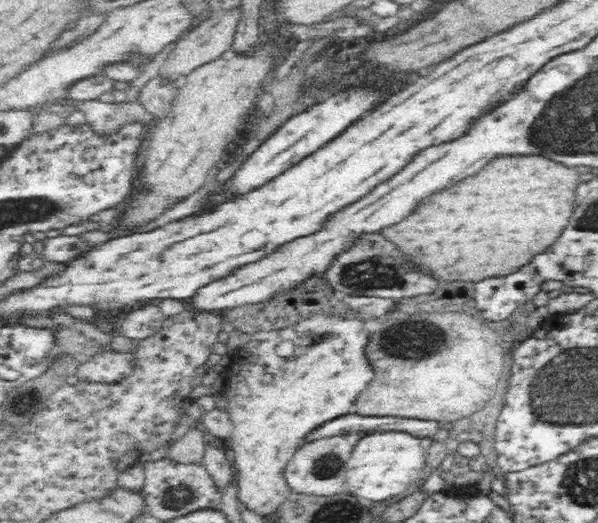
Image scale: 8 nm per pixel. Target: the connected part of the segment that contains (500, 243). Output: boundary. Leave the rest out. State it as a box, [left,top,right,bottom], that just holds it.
[384,156,580,282]

